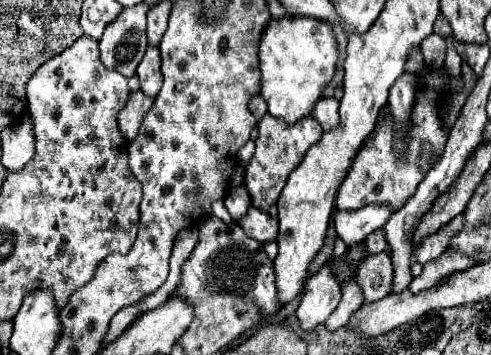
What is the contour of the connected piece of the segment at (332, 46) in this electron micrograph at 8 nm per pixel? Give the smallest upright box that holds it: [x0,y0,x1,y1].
[259,18,337,124]

